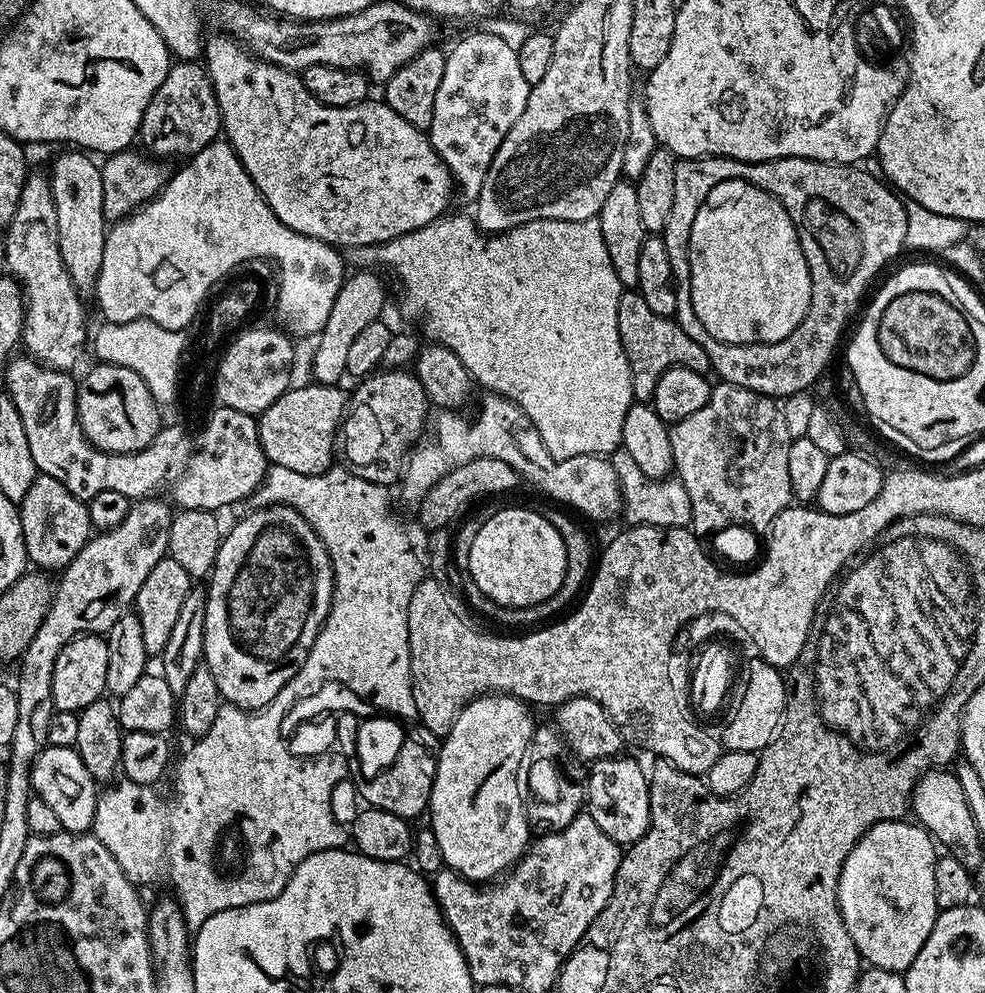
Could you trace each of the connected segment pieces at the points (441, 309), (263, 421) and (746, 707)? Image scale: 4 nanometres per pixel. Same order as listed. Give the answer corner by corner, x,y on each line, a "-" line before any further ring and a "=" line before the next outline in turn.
593,218
590,220
535,220
534,222
526,222
522,226
518,226
517,228
511,228
509,232
501,232
499,236
502,237
502,242
506,242
508,238
512,238
512,236
516,236
518,238
518,248
512,252
512,254
508,254
510,250
506,250
506,256
502,256
502,260
518,260
518,276
516,276
516,292
500,292
500,282
496,284
494,280
496,278
492,278
492,276
488,276
488,278
478,278
478,272
484,272
484,270
492,270
492,268
496,268
496,266
488,266
488,264
500,264
500,262
482,262
482,260
478,260
475,258
474,262
467,262
466,266
454,266
456,270
452,270
452,240
448,240
448,252
444,252
444,254
436,254
436,292
430,296
430,314
426,314
423,318
429,318
432,316
432,332
436,332
436,341
437,344
444,344
447,348
447,351
453,352
454,354
458,354
458,358
462,358
462,366
466,366
466,370
471,374
473,381
477,385
481,384
481,389
496,392
498,395
504,396
504,398
508,400
512,400
514,403
519,406
522,411
525,412
526,417
530,418
533,422
534,426
537,427
538,434
542,436
542,441
546,444
546,450
549,451
554,458
554,460
566,460
574,457
574,455
594,455
594,456
602,456
607,457
609,454
617,451
621,447
620,439
622,438
622,422
626,420
626,410
630,410
630,406
634,403
632,399
632,375
630,374
630,366
628,365
628,359
626,358
626,354
624,353
624,347
622,346
622,338
618,334
618,298
620,297
620,293
622,291
620,287
620,283
618,282
618,274
614,274
614,266
610,266
610,254
606,254
606,242
602,242
602,226
600,225
599,219
=
310,384
306,393
288,390
263,411
257,419
259,442
269,463
279,469
295,470
303,476
319,477
327,470
334,452
334,440
348,406
342,388
327,384
=
753,658
748,664
748,681
744,684
744,693
741,694
740,701
736,704
736,713
729,718
724,733
719,733
719,743
729,752
759,754
776,735
784,720
784,712
786,713
786,680
781,669
770,666
762,659

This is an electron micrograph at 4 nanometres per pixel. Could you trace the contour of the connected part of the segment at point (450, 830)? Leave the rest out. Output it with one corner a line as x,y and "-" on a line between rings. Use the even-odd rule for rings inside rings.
478,696
461,708
452,729
439,745
434,786
428,803
432,836
436,839
441,858
445,860
443,863
468,881
495,881
501,874
507,873
529,847
530,835
524,829
524,800
520,797
520,767
532,740
531,711
533,709
517,696

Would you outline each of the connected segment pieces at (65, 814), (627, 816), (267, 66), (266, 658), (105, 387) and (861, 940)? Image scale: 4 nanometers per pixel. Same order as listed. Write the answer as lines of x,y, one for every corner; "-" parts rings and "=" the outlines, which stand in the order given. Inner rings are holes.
47,746
36,756
32,764
31,791
38,797
45,809
57,815
60,828
65,832
87,833
94,822
94,810
98,785
96,780
82,766
82,758
75,747
=
627,754
591,761
588,772
587,815
602,826
612,841
621,846
637,844
648,832
654,815
654,800
650,795
650,780
636,760
=
228,34
221,35
209,35
205,39
202,64
208,73
214,94
218,96
222,132
225,137
228,135
229,141
227,143
238,154
246,174
250,174
254,186
258,186
262,198
268,203
270,210
274,210
274,214
284,225
295,232
306,232
309,236
324,240
337,249
351,250
358,246
385,244
410,230
418,230
434,220
441,219
441,216
447,211
445,208
452,192
454,194
452,172
451,168
443,162
441,156
432,148
431,139
421,129
410,126
410,122
406,122
406,118
398,118
398,114
394,114
394,110
390,110
390,106
383,102
351,104
345,108
326,108
322,102
318,102
310,94
310,90
306,90
303,79
295,71
282,68
278,64
272,64
248,50
242,51
241,56
224,56
227,52
241,50
242,44
-
376,220
396,220
396,224
376,224
=
271,504
269,508
258,508
249,511
248,516
244,516
232,529
223,533
220,549
217,550
216,563
210,573
210,581
206,585
207,600
205,602
205,622
204,622
204,652
203,663
212,672
214,680
217,682
221,697
227,703
234,704
238,708
245,710
259,710
266,707
269,702
294,678
294,674
306,662
306,654
310,654
310,646
314,646
314,638
318,638
320,627
328,617
328,611
332,605
332,563
328,557
326,546
318,538
316,531
311,524
302,518
302,514
297,508
291,508
285,504
=
100,362
95,366
97,368
90,369
76,389
76,413
89,442
103,452
142,450
162,427
161,409
146,382
142,382
134,370
126,370
117,364
=
907,819
880,820
850,850
846,862
842,866
842,874
838,882
838,902
842,922
854,938
854,946
861,957
874,967
888,968
892,964
892,944
888,940
896,940
900,932
912,932
916,942
923,942
934,926
938,909
934,898
934,866
938,855
937,845
932,833
919,823
907,824

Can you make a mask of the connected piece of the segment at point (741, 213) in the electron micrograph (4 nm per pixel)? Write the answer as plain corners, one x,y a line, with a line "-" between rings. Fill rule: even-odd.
727,179
710,190
691,227
688,261
694,312
716,341
773,342
798,325
803,312
809,308
809,266
798,239
796,223
774,195
747,180

